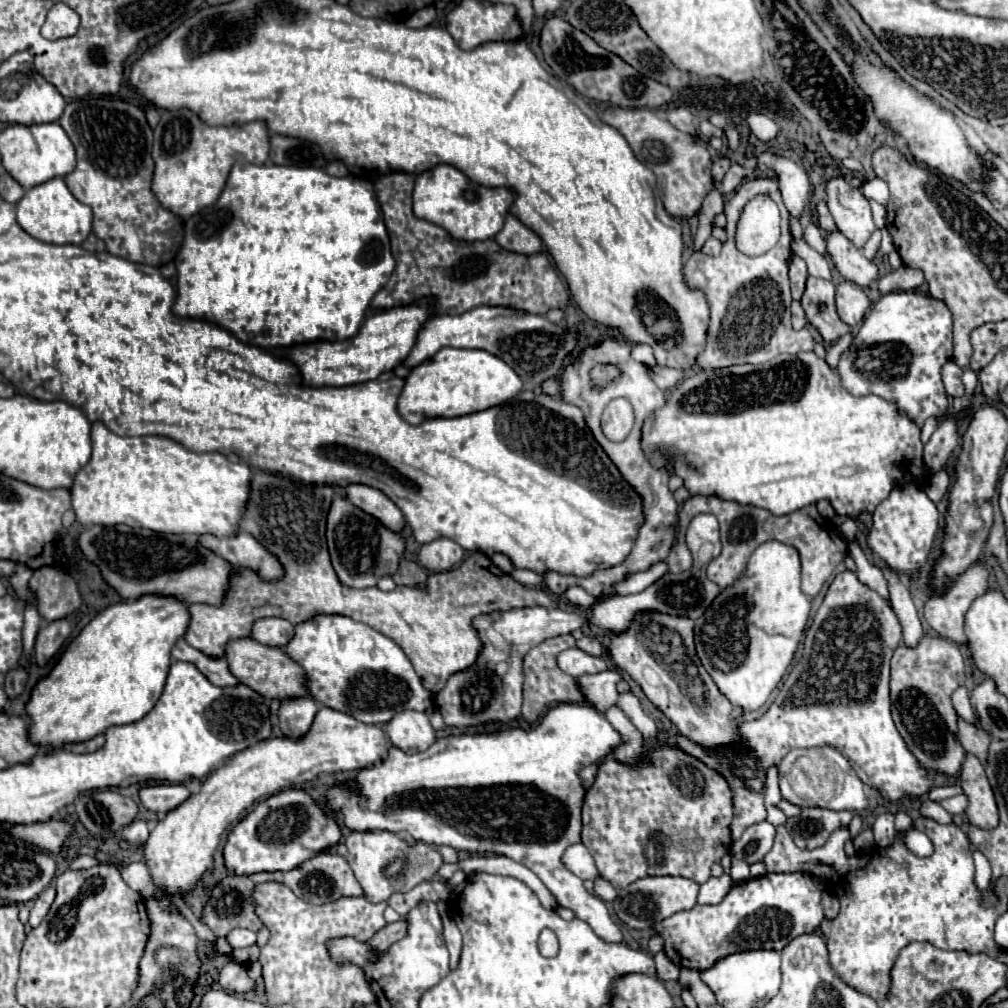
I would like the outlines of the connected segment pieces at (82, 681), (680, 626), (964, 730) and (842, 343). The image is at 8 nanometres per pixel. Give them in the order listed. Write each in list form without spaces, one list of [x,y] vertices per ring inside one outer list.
[[[164,594],[110,604],[66,648],[50,676],[32,692],[26,712],[32,720],[30,738],[38,746],[84,742],[116,724],[144,718],[158,702],[172,662],[174,644],[190,624],[190,604]]]
[[[640,614],[624,634],[610,642],[610,656],[640,684],[648,700],[676,724],[680,734],[706,748],[738,742],[736,724],[730,718],[732,704],[716,688],[696,656],[694,622],[690,618]]]
[[[958,720],[958,740],[962,742],[962,746],[968,754],[974,754],[982,764],[986,764],[988,746],[992,740],[986,730],[982,730],[980,726],[972,726],[964,720]]]
[[[844,334],[840,340],[836,340],[836,342],[830,346],[830,350],[828,350],[828,354],[826,354],[826,362],[828,362],[832,368],[838,366],[840,356],[842,356],[842,352],[848,350],[850,342],[852,342],[852,334]]]

